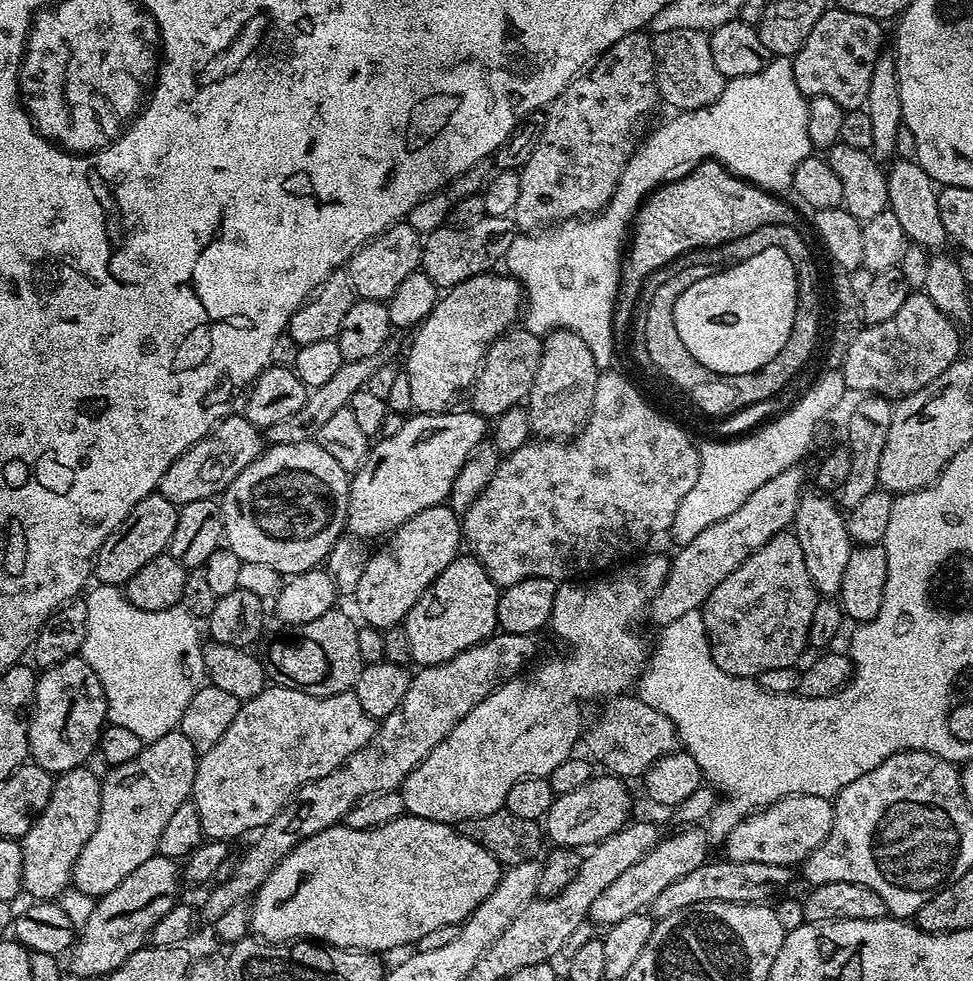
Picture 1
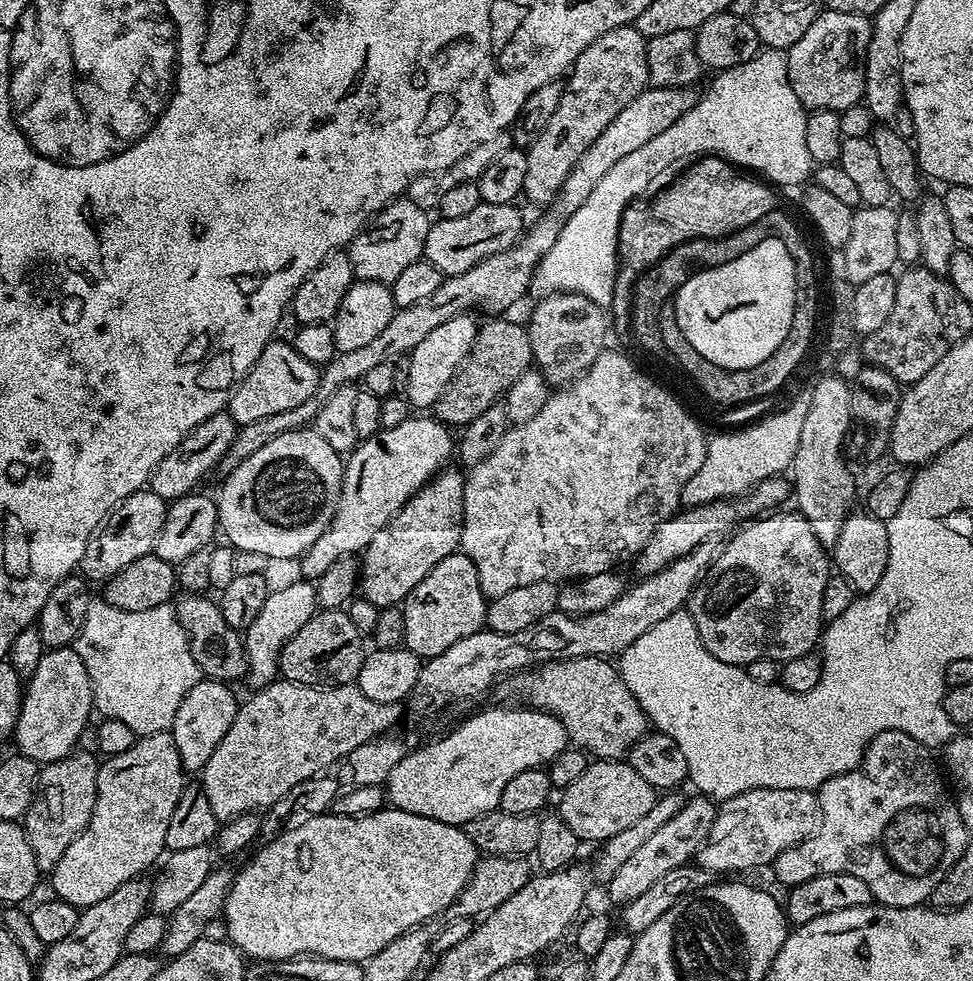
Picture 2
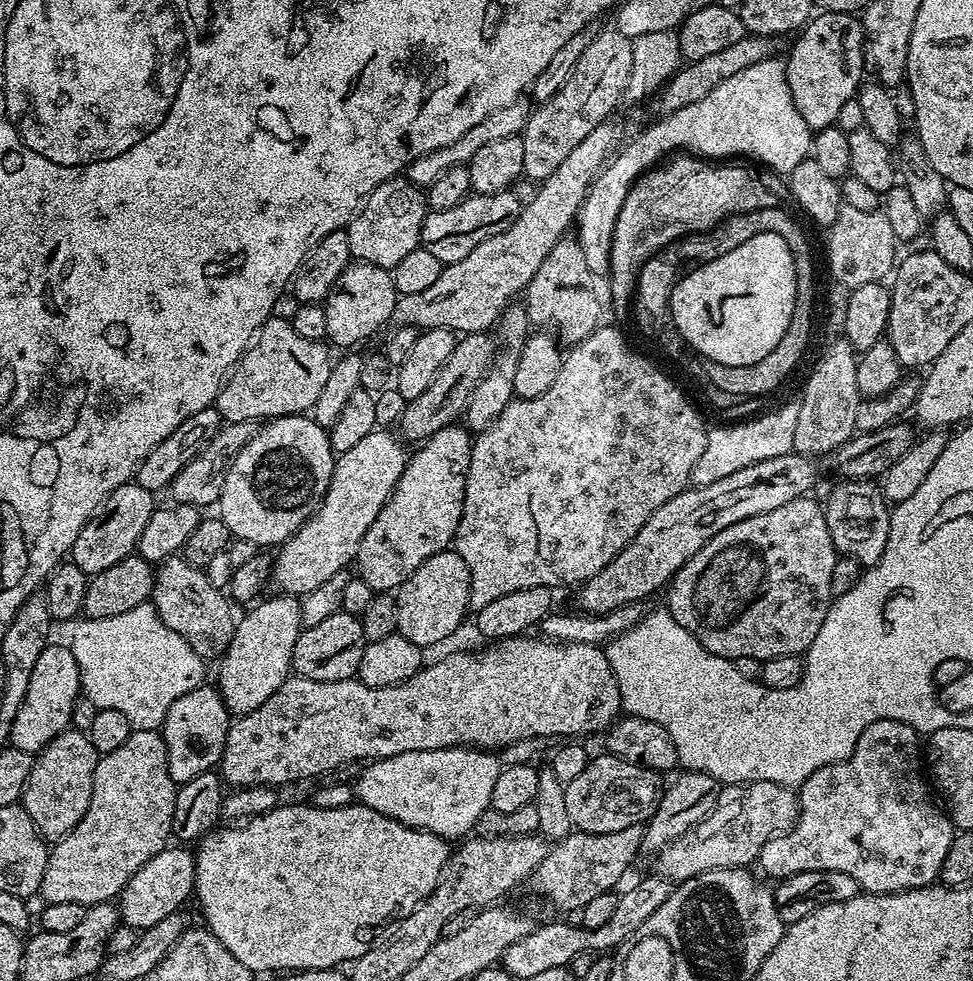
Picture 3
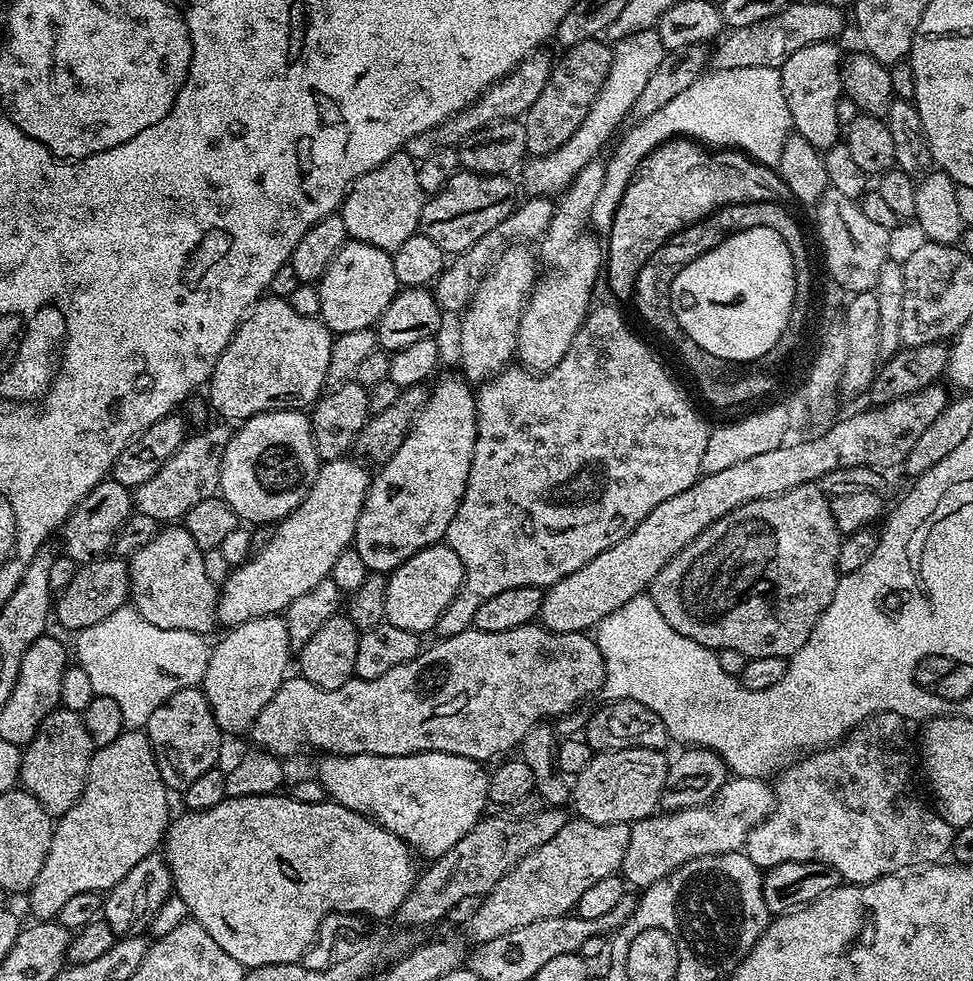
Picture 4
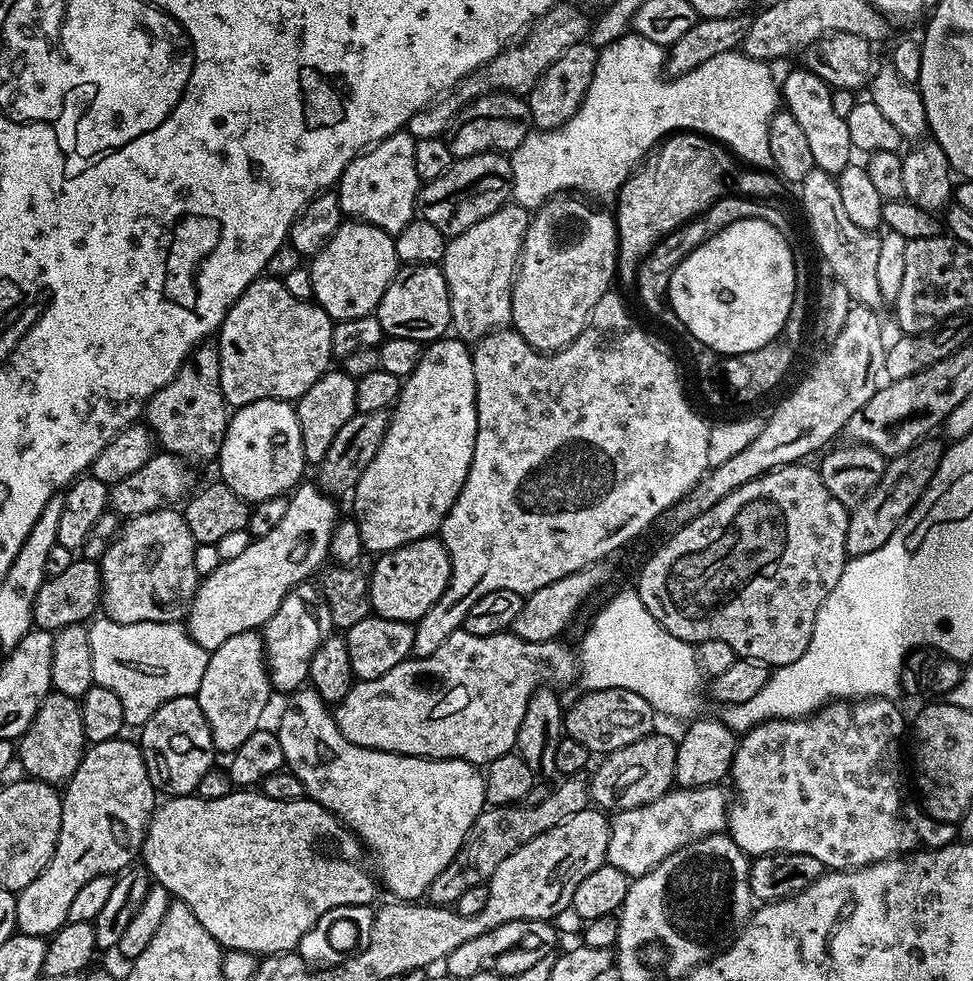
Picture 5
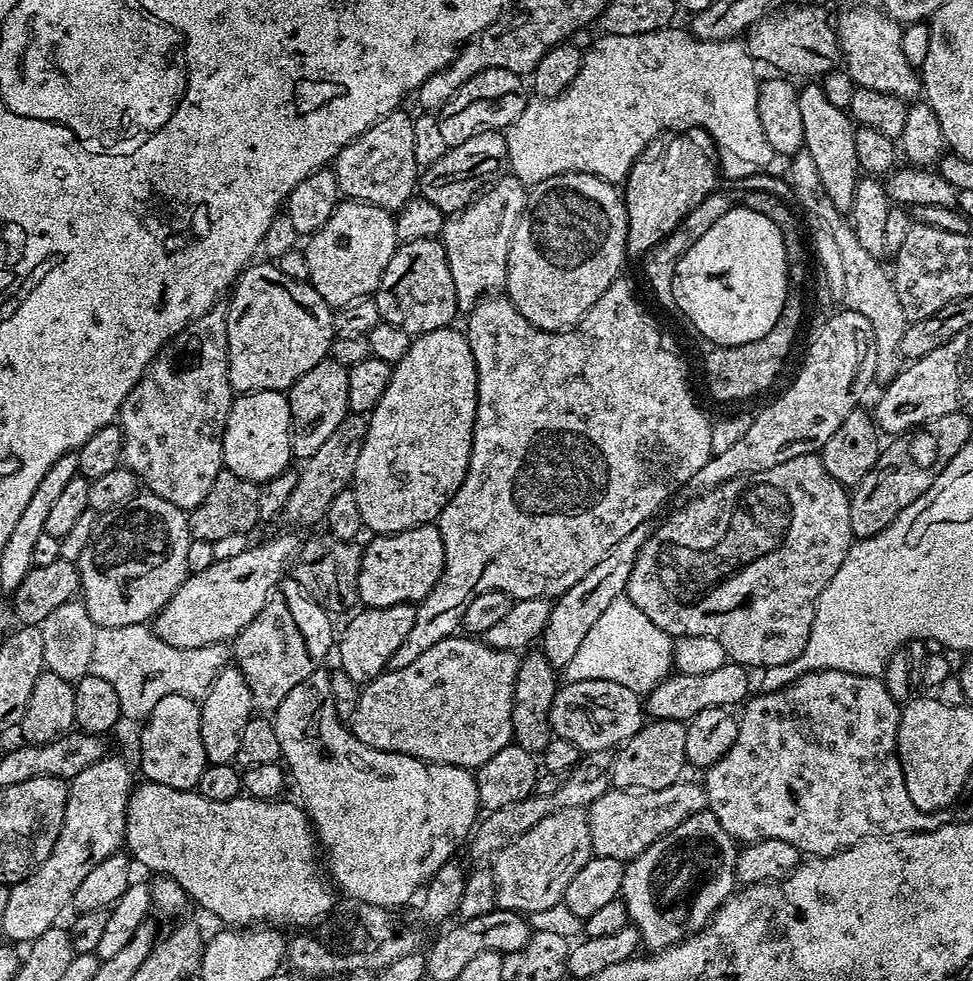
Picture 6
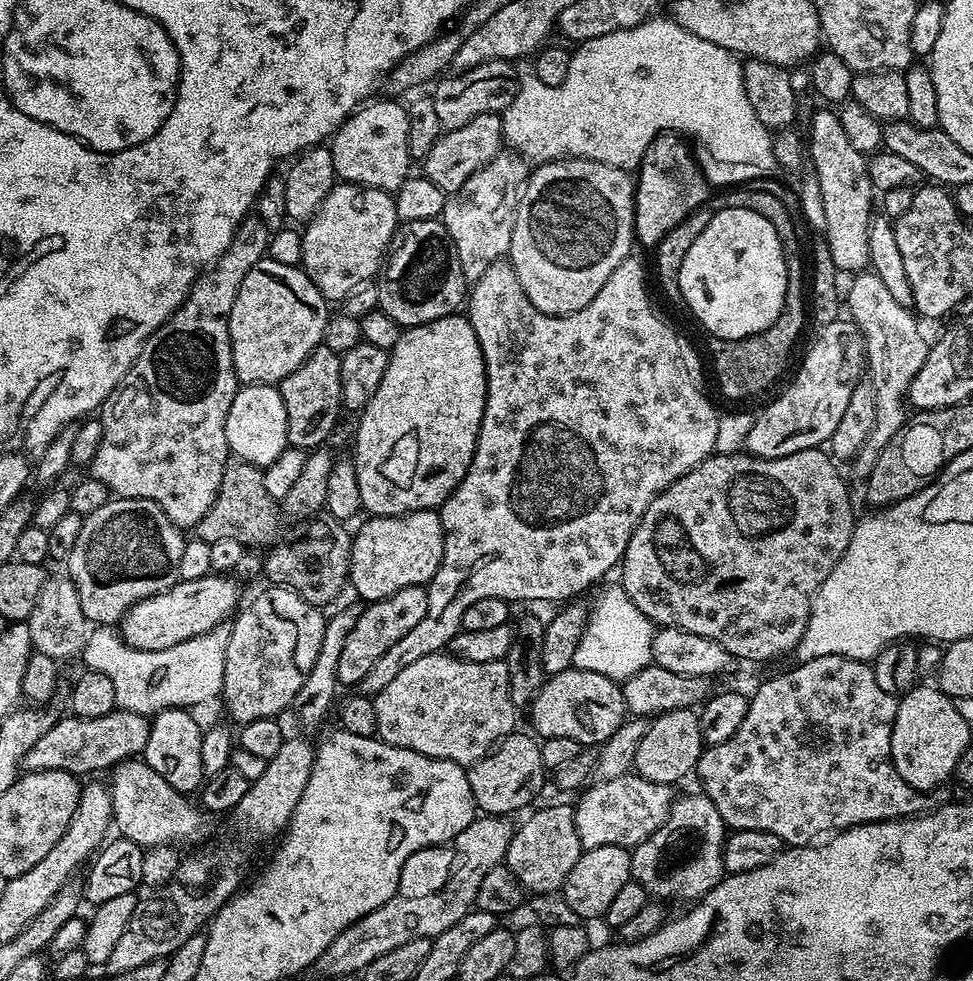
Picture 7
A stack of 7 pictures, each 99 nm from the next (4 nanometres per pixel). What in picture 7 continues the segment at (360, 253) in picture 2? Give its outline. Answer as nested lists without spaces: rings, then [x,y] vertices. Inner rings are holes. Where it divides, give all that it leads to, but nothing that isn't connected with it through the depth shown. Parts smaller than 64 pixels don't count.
[[[373,99],[371,102],[357,107],[356,111],[347,120],[342,122],[340,129],[332,133],[330,147],[332,149],[332,157],[334,158],[334,170],[337,177],[343,183],[357,184],[358,186],[366,186],[374,190],[382,190],[383,192],[395,194],[402,186],[402,182],[408,179],[410,175],[408,167],[413,167],[414,164],[412,155],[410,154],[410,146],[408,145],[410,142],[408,109],[403,103],[400,105],[396,101],[399,99],[388,99],[392,100]]]

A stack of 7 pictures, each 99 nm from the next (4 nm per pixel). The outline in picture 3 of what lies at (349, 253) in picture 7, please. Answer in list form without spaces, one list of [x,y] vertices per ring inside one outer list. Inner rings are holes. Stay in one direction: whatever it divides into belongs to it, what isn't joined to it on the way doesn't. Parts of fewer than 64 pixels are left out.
[[[359,262],[348,264],[322,305],[326,314],[327,339],[333,345],[336,343],[338,347],[344,348],[340,350],[352,350],[360,346],[356,344],[370,339],[384,323],[387,325],[391,321],[397,295],[389,269]]]

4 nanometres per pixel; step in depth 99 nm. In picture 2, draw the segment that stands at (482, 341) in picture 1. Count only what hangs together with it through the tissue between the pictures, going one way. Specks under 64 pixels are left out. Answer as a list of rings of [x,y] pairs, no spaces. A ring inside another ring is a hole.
[[[465,314],[450,318],[442,322],[442,326],[430,330],[430,334],[426,334],[426,338],[414,346],[410,353],[410,376],[406,391],[406,399],[413,409],[431,409],[442,390],[446,390],[446,386],[455,378],[464,359],[472,353],[478,331],[478,320],[474,317],[475,315]]]

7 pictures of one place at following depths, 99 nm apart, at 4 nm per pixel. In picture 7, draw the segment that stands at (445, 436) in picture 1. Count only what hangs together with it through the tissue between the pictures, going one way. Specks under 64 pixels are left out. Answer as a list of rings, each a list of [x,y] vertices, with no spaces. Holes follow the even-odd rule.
[[[209,574],[193,580],[179,579],[172,588],[134,605],[120,621],[118,631],[124,641],[139,652],[170,650],[170,646],[178,646],[178,642],[206,634],[237,611],[241,600],[240,588],[235,582],[228,574]]]

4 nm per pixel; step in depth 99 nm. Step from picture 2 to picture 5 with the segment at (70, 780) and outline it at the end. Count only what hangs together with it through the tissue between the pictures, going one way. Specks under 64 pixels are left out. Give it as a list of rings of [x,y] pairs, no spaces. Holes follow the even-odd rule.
[[[55,690],[48,693],[34,722],[23,732],[18,741],[18,764],[25,768],[27,775],[53,786],[63,785],[78,770],[80,760],[86,751],[82,730],[82,710],[75,696],[67,696]]]

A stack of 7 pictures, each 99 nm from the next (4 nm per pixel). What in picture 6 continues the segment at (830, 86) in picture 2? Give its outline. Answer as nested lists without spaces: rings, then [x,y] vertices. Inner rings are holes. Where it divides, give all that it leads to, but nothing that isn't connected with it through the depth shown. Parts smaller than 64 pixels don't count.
[[[808,82],[805,88],[798,91],[798,107],[802,113],[802,130],[804,131],[803,151],[814,158],[814,166],[818,169],[818,178],[822,178],[822,186],[834,202],[841,214],[847,213],[854,202],[854,190],[857,180],[861,179],[862,169],[858,162],[858,153],[854,151],[854,121],[847,111],[833,106],[826,99],[819,82]]]

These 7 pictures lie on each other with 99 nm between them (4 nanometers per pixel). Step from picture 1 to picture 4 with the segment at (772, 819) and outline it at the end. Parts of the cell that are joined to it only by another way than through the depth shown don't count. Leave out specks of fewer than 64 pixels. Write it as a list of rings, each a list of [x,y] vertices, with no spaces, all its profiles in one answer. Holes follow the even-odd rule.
[[[733,775],[720,787],[716,797],[706,804],[699,804],[693,808],[664,810],[631,825],[630,842],[626,846],[624,860],[620,863],[620,872],[631,887],[633,884],[636,890],[643,890],[649,888],[654,882],[666,878],[671,872],[678,870],[678,866],[694,858],[739,852],[748,841],[750,830],[754,830],[754,826],[758,826],[772,813],[773,803],[774,788],[767,779],[759,776]]]

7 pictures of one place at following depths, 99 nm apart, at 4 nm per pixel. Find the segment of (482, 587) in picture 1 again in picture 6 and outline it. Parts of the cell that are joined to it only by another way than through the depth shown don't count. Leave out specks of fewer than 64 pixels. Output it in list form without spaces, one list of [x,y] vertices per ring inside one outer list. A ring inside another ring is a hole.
[[[435,523],[414,526],[410,530],[392,532],[389,536],[379,534],[371,537],[369,544],[363,545],[364,553],[360,559],[358,570],[358,594],[359,603],[364,608],[385,608],[395,604],[419,605],[421,600],[434,590],[438,578],[444,569],[444,547],[442,546],[442,534]]]

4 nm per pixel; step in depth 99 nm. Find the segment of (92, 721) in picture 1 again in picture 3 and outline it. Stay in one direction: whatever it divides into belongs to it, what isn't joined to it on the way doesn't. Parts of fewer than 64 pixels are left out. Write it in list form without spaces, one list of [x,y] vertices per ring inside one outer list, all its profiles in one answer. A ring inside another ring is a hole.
[[[49,643],[42,654],[38,654],[34,674],[30,674],[26,698],[22,698],[22,706],[18,706],[18,714],[14,717],[14,724],[10,726],[9,745],[33,754],[41,752],[50,741],[58,738],[58,734],[70,727],[74,702],[81,699],[81,696],[80,671],[78,662],[74,662],[71,647],[67,643]]]

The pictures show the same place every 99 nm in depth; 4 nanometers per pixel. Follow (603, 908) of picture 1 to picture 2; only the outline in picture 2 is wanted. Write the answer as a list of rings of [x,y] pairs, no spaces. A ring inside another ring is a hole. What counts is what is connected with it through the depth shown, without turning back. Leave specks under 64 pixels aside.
[[[696,794],[693,797],[693,800],[692,797],[685,799],[682,810],[678,810],[678,814],[674,814],[666,826],[650,834],[650,838],[646,838],[646,842],[642,842],[642,846],[638,846],[638,850],[634,850],[634,854],[630,854],[630,858],[626,858],[615,873],[607,877],[608,896],[617,906],[634,902],[634,898],[638,898],[638,894],[646,894],[646,890],[650,890],[658,878],[666,878],[670,870],[685,867],[691,861],[688,859],[691,856],[693,859],[699,853],[714,826],[717,805],[707,796]]]

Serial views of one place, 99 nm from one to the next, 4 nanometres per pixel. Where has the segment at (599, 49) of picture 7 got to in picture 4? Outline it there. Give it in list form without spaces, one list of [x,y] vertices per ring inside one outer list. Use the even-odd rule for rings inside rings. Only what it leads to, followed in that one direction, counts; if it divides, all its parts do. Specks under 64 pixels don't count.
[[[654,30],[630,34],[615,41],[610,74],[606,74],[606,82],[598,98],[590,106],[590,114],[586,114],[582,126],[578,126],[572,137],[562,146],[558,146],[558,150],[545,156],[533,156],[523,165],[524,184],[532,191],[529,193],[533,197],[548,198],[563,192],[578,174],[578,170],[582,170],[588,162],[601,155],[600,151],[603,150],[604,143],[615,134],[616,127],[628,120],[628,111],[630,106],[634,106],[634,98],[638,98],[638,94],[642,94],[642,86],[650,82],[650,74],[654,74],[658,62],[662,62],[665,51]],[[749,66],[742,70],[712,70],[700,77],[690,86],[690,90],[682,90],[678,98],[666,102],[662,110],[650,114],[650,118],[639,121],[633,132],[624,136],[624,141],[616,148],[612,160],[607,161],[608,169],[602,186],[602,194],[598,194],[596,211],[594,213],[594,226],[600,234],[606,234],[612,229],[612,215],[618,210],[618,202],[630,182],[630,178],[636,172],[636,167],[643,162],[645,156],[649,156],[657,146],[665,140],[673,138],[695,138],[708,146],[723,146],[728,150],[739,150],[757,160],[760,164],[769,166],[779,165],[782,158],[782,146],[786,138],[793,131],[790,118],[790,106],[786,106],[786,94],[782,94],[782,78],[778,68],[766,66]]]

